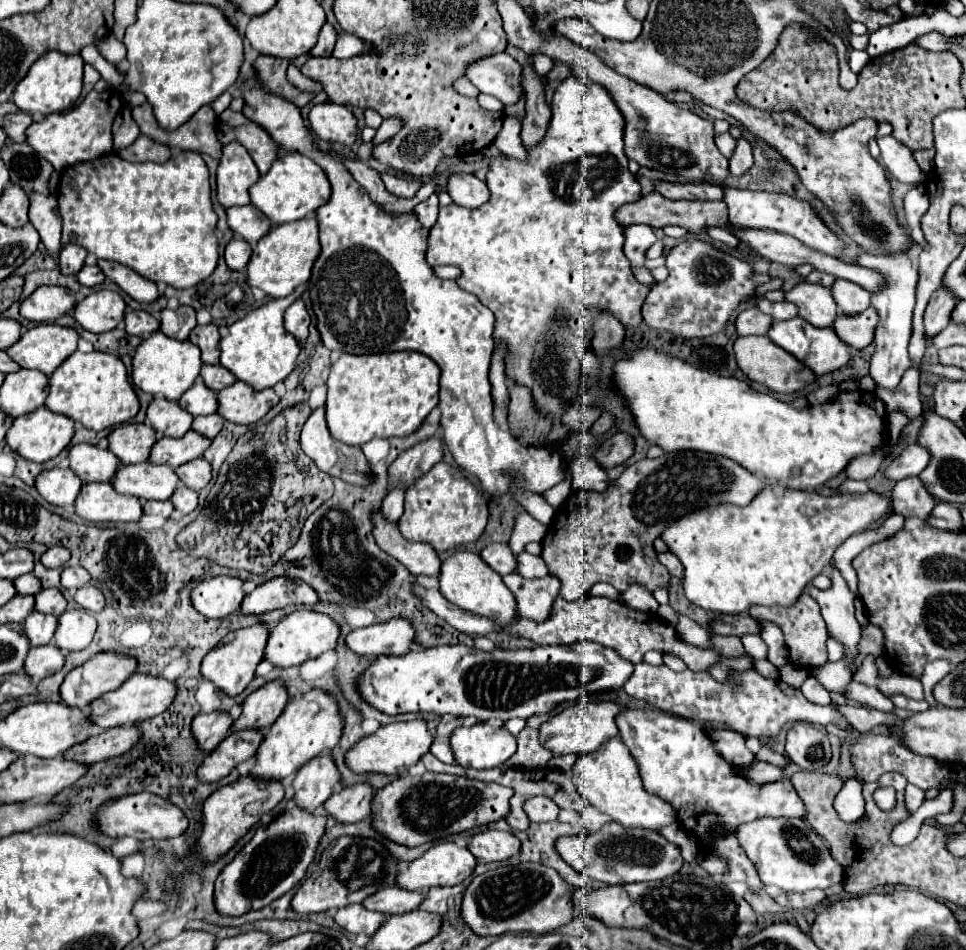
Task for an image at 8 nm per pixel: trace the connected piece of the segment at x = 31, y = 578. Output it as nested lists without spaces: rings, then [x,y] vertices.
[[[26,573],[18,579],[14,579],[14,585],[20,595],[36,595],[42,589],[42,583],[34,573]]]

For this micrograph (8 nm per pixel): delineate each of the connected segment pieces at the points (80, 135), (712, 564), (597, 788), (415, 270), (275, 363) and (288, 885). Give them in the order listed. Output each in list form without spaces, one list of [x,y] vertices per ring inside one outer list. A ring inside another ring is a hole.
[[[90,91],[80,105],[68,111],[60,111],[54,115],[46,115],[42,121],[32,123],[28,133],[28,143],[42,153],[44,159],[52,163],[56,171],[64,169],[66,165],[82,163],[82,161],[94,161],[100,155],[106,155],[112,151],[112,123],[116,115],[122,109],[122,97],[116,91],[104,91],[96,93]]]
[[[768,485],[748,507],[718,505],[682,521],[662,535],[684,565],[686,597],[724,615],[746,613],[752,605],[792,607],[810,581],[830,565],[834,551],[854,533],[890,515],[892,499],[876,491],[864,495],[818,495]]]
[[[614,737],[614,741],[608,741],[602,749],[584,753],[574,765],[574,787],[576,791],[588,799],[590,805],[594,805],[598,811],[608,815],[612,821],[624,825],[624,827],[642,827],[650,831],[660,831],[662,827],[676,821],[676,813],[666,801],[646,793],[642,787],[636,761],[632,759],[628,747]]]
[[[254,75],[248,79],[244,95],[246,107],[244,113],[258,125],[262,125],[274,141],[280,143],[284,149],[294,149],[302,155],[310,155],[310,159],[318,161],[322,169],[326,171],[330,185],[332,185],[332,197],[322,209],[318,209],[318,223],[320,223],[320,257],[314,263],[312,277],[310,277],[310,299],[312,309],[318,315],[318,331],[322,335],[322,343],[334,351],[342,349],[352,355],[368,355],[368,353],[384,353],[384,351],[404,351],[414,349],[424,355],[428,355],[432,361],[438,363],[442,377],[440,377],[440,403],[438,409],[442,411],[440,427],[442,437],[452,453],[454,461],[468,473],[476,475],[482,483],[482,493],[486,497],[504,495],[508,491],[508,477],[506,471],[516,471],[516,477],[520,485],[544,493],[552,489],[554,485],[562,483],[566,479],[564,469],[564,457],[558,451],[532,447],[518,443],[512,433],[502,431],[494,419],[492,419],[492,387],[488,381],[488,367],[490,357],[494,351],[492,341],[492,329],[494,329],[494,315],[488,307],[484,307],[476,295],[462,291],[456,281],[442,281],[434,275],[432,267],[426,263],[424,253],[428,245],[428,231],[422,229],[418,219],[410,215],[402,217],[390,217],[382,213],[374,201],[370,201],[368,193],[354,181],[354,177],[344,169],[340,161],[336,161],[332,155],[316,151],[310,131],[304,127],[300,109],[292,103],[288,103],[282,97],[266,95],[260,87]]]
[[[298,286],[288,297],[272,299],[228,327],[228,335],[220,341],[220,363],[230,369],[238,381],[250,383],[254,389],[266,389],[274,387],[278,381],[284,381],[296,369],[302,345],[298,343],[298,339],[286,333],[284,311],[288,309],[288,305],[299,299],[303,292],[303,287]]]
[[[292,807],[290,811],[284,811],[282,815],[278,815],[264,829],[266,835],[256,835],[254,833],[254,837],[236,853],[236,857],[218,875],[218,879],[216,879],[216,891],[214,891],[216,909],[222,915],[242,915],[242,913],[266,907],[274,899],[278,899],[280,895],[284,895],[286,891],[290,891],[306,875],[308,865],[314,861],[314,853],[316,853],[318,843],[322,841],[324,829],[326,829],[326,815],[316,815],[316,813],[310,813],[310,811],[300,809],[300,807]]]

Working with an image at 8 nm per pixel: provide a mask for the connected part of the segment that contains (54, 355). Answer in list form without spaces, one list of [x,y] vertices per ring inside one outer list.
[[[42,323],[26,331],[18,343],[6,349],[6,353],[26,369],[38,369],[48,377],[60,367],[60,363],[76,351],[80,335],[74,327],[62,327],[54,323]]]

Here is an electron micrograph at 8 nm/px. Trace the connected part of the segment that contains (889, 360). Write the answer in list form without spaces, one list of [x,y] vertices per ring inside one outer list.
[[[896,251],[896,253],[884,253],[884,255],[868,255],[856,259],[860,265],[880,273],[884,277],[882,289],[878,293],[872,293],[872,307],[876,309],[880,321],[876,327],[876,351],[870,361],[870,377],[886,387],[894,389],[906,369],[912,367],[912,359],[908,355],[908,345],[912,334],[912,309],[914,309],[914,295],[916,295],[916,283],[918,283],[918,271],[914,269],[908,251]]]

